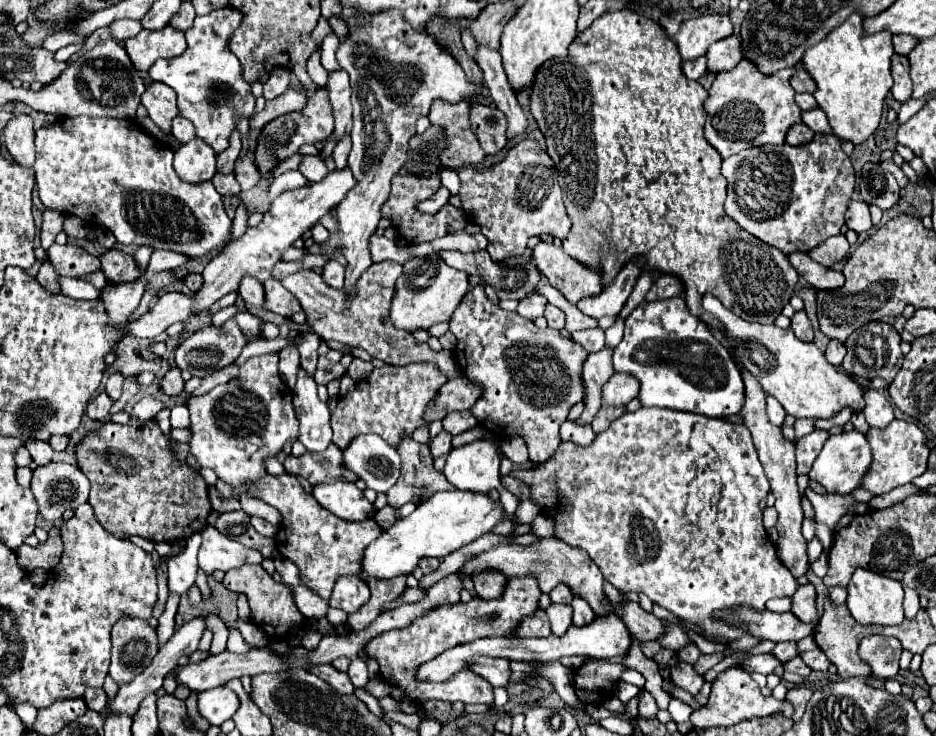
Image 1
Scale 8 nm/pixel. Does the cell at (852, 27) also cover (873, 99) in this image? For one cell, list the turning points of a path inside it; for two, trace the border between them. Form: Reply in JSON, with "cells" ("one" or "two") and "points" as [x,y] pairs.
{"cells":"one","points":[[865,97]]}

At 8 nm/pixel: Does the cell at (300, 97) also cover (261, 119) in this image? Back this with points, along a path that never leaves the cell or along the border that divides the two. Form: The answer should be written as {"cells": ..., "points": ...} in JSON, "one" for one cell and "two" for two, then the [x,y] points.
{"cells":"one","points":[[280,109]]}

